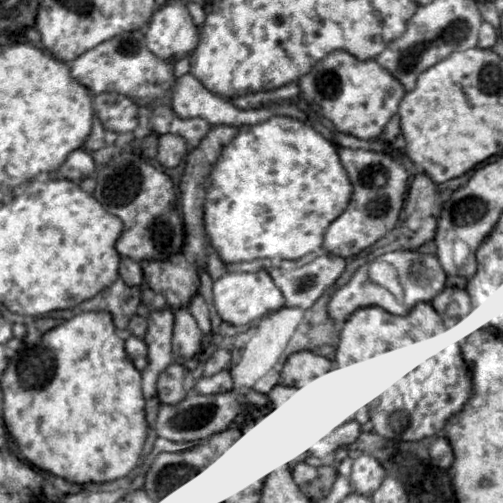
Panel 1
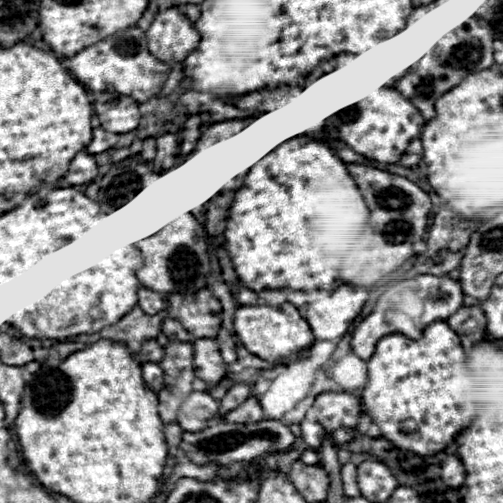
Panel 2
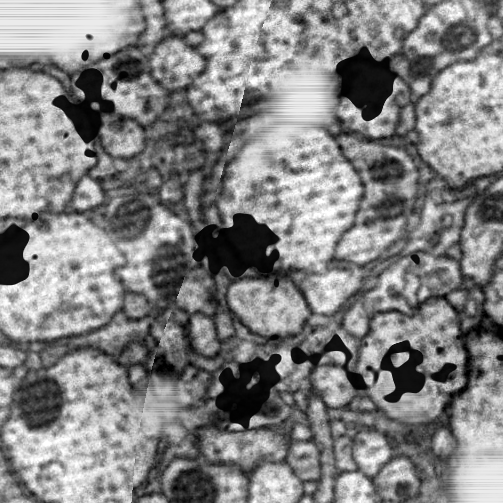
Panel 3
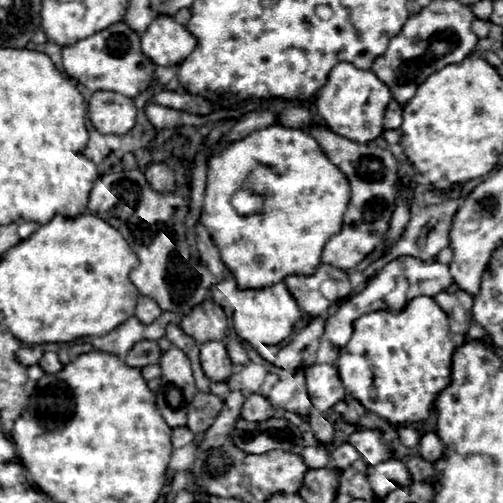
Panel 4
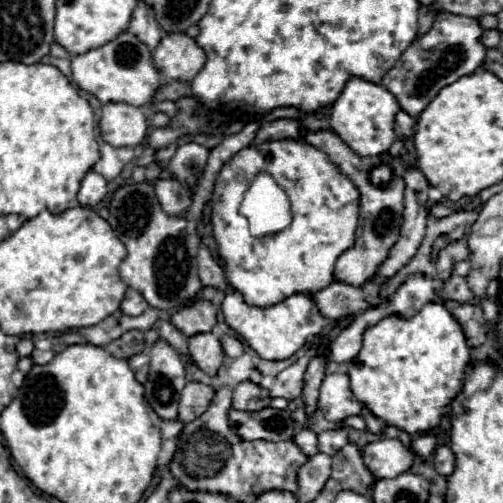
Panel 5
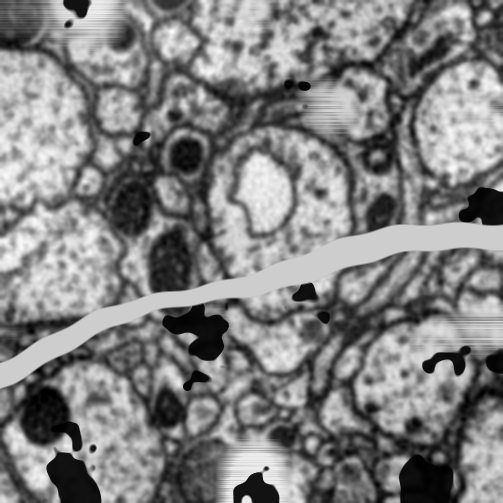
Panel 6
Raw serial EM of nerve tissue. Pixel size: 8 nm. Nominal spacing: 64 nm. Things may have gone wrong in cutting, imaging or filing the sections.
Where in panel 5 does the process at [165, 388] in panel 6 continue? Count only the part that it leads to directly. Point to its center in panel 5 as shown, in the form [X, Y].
[166, 383]

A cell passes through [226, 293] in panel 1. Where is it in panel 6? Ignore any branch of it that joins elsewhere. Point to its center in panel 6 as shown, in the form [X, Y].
[279, 349]

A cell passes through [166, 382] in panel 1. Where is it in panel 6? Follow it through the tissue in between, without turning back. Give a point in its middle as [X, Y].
[202, 413]

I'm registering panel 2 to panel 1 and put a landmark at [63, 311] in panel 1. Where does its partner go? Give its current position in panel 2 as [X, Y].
[81, 334]

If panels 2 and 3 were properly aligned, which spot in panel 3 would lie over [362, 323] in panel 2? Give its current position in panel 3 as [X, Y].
[356, 299]

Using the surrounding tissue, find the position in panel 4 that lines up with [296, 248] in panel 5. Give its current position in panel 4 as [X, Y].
[285, 237]

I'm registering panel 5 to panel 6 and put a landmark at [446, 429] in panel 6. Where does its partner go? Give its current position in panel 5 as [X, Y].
[441, 411]

